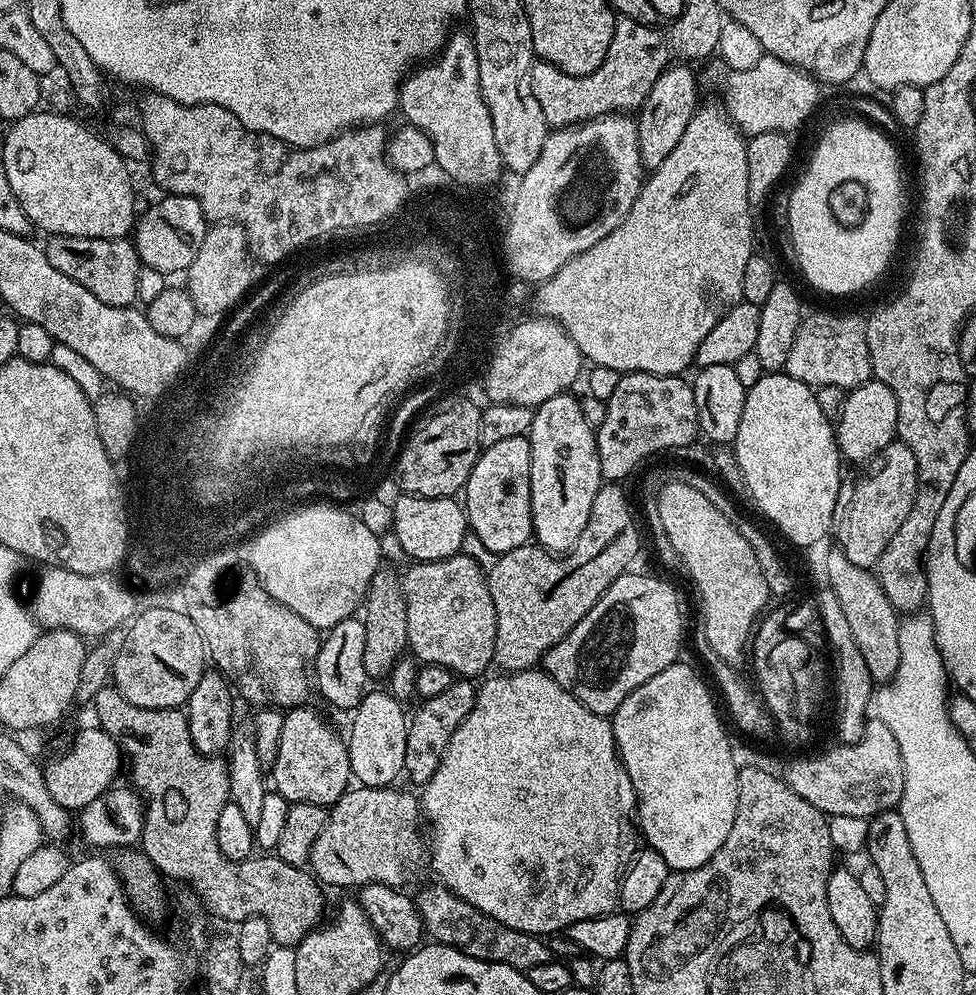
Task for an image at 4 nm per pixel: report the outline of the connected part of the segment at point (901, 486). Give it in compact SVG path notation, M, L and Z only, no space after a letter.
M898 438L884 447L882 459L875 466L868 466L861 476L845 479L834 502L831 535L836 536L839 551L854 562L854 566L872 568L882 558L882 550L898 531L898 526L910 514L918 486L918 466L910 446Z

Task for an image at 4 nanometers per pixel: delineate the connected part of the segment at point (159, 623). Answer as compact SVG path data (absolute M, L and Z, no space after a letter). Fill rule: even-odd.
M151 605L127 625L110 673L113 687L128 702L143 709L183 707L206 673L207 652L198 626L190 616L168 607Z

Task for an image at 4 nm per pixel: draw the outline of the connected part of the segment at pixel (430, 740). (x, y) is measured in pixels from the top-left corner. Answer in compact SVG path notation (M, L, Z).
M456 678L446 690L442 690L442 694L434 694L434 698L419 705L421 708L416 713L411 713L406 734L406 762L403 770L406 780L408 776L409 782L417 786L430 782L434 770L438 770L440 759L444 756L454 730L458 730L460 723L468 717L476 704L477 691L477 685L471 679Z

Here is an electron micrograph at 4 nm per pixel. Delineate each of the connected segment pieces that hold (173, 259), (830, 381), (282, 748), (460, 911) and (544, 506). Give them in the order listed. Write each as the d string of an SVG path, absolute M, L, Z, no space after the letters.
M171 194L161 195L161 200L156 200L148 209L139 213L134 225L134 243L136 253L140 255L140 263L145 268L152 268L155 272L169 274L168 272L187 272L191 263L194 262L198 248L202 245L203 236L210 227L210 222L204 217L202 206L194 198L189 196L174 196Z
M832 312L805 315L794 338L794 346L790 346L790 358L786 358L783 371L809 386L842 386L851 390L865 384L873 379L873 374L864 326L865 321L856 316L835 316Z
M297 706L289 708L283 713L281 737L278 738L277 754L271 761L272 776L270 772L271 787L282 798L286 798L289 804L301 804L310 802L311 804L323 804L331 806L342 798L342 794L348 791L350 781L353 779L350 758L348 757L348 746L343 735L340 736L312 709L312 706Z
M435 887L424 888L414 896L416 909L424 923L424 931L435 943L450 946L482 962L505 964L525 974L534 966L542 966L554 959L552 951L541 937L531 936L522 930L510 930L510 926L502 926L498 918L490 918L490 914L482 914L482 910L451 895L447 888Z
M571 391L554 394L546 402L537 404L532 414L532 425L526 433L530 442L530 502L532 503L532 530L535 543L553 554L564 554L576 547L582 530L590 518L594 498L602 483L600 463L596 453L596 429L582 418L582 406Z

